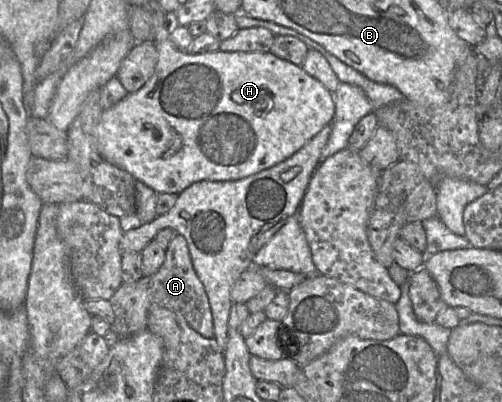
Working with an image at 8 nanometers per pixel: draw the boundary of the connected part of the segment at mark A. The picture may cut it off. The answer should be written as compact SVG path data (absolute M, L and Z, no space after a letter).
M179 233L170 241L165 260L156 273L143 276L133 283L122 283L109 301L115 314L111 330L120 338L128 338L147 329L148 312L153 304L180 314L203 337L214 337L213 318L206 291L193 268L187 241Z

